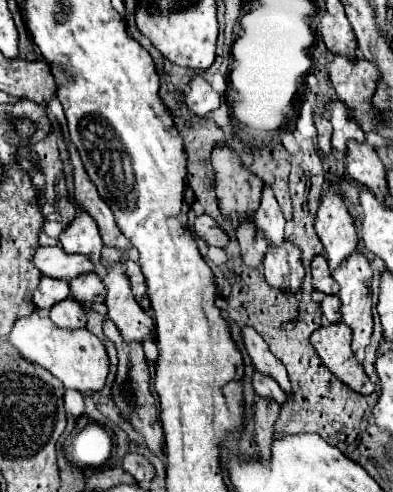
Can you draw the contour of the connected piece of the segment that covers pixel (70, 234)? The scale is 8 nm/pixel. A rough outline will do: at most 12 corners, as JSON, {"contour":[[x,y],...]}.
{"contour":[[85,210],[59,234],[69,254],[81,252],[99,264],[101,242]]}

